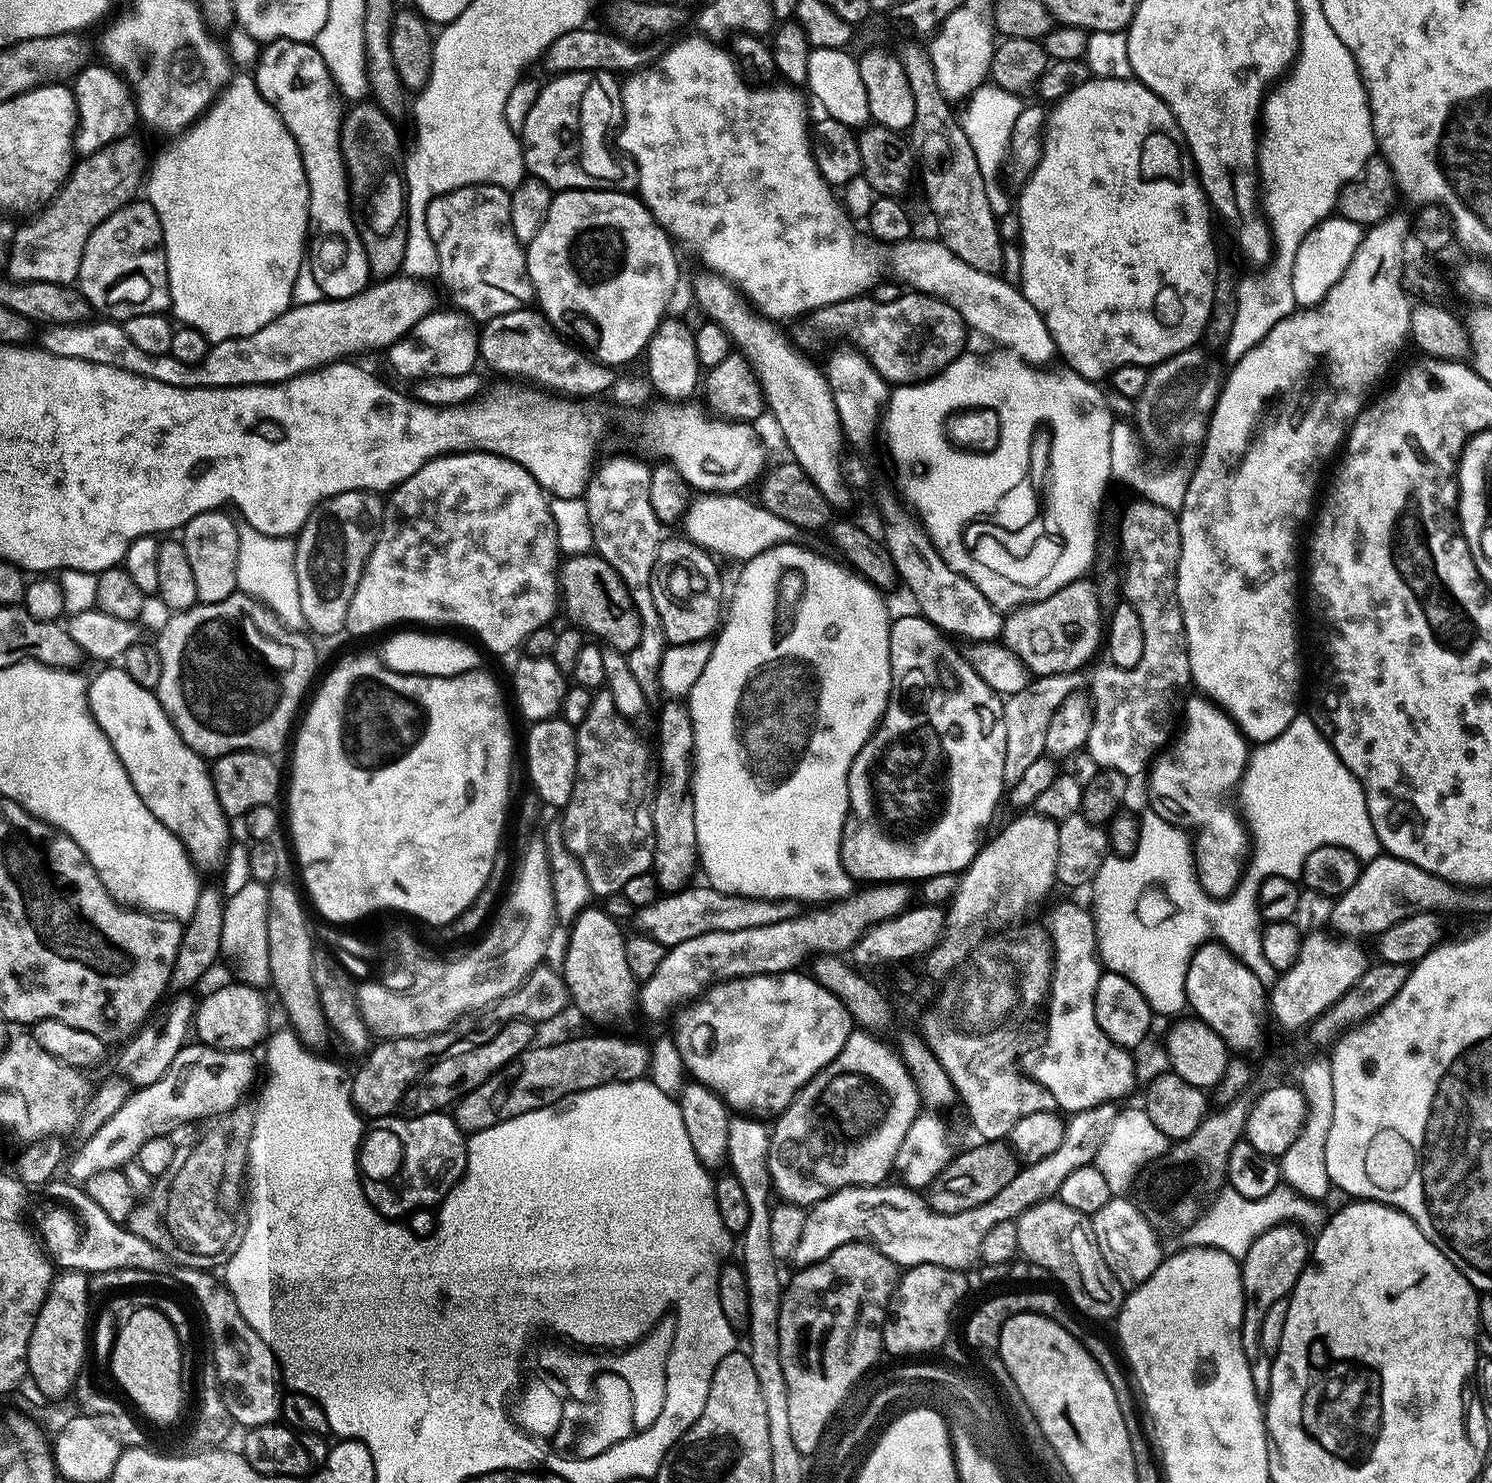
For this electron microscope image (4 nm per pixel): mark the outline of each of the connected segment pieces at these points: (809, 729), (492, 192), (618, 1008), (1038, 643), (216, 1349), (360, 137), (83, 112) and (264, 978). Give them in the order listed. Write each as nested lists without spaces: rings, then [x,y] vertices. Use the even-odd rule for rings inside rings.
[[[779,544],[753,560],[743,561],[736,589],[732,592],[732,605],[727,605],[726,619],[712,645],[710,662],[702,670],[702,678],[694,682],[686,697],[693,722],[694,763],[691,766],[691,795],[694,804],[694,821],[697,823],[697,850],[699,867],[708,875],[707,883],[720,892],[735,896],[749,896],[763,900],[810,900],[812,904],[831,902],[854,891],[854,881],[840,863],[840,842],[844,837],[844,824],[848,820],[848,775],[850,766],[872,736],[892,699],[892,671],[890,670],[890,630],[892,620],[884,605],[881,589],[857,574],[843,563],[835,564],[808,548],[796,544]],[[784,571],[797,572],[804,579],[804,593],[792,620],[792,629],[781,640],[776,640],[776,595],[780,592],[780,579]]]
[[[473,184],[470,188],[458,188],[454,192],[434,197],[428,207],[428,233],[438,250],[439,279],[448,286],[453,300],[451,303],[477,322],[487,322],[496,316],[527,308],[534,300],[532,283],[528,277],[526,248],[514,234],[510,222],[511,201],[507,188]]]
[[[600,906],[585,908],[570,925],[568,954],[562,971],[564,984],[568,987],[571,1003],[577,1004],[581,1014],[589,1016],[596,1024],[624,1020],[638,1008],[638,981],[630,974],[624,949],[626,936],[620,933],[620,927]]]
[[[1081,578],[1060,584],[1057,589],[1033,604],[1011,609],[1004,616],[1002,642],[1028,667],[1033,677],[1064,676],[1082,667],[1102,644],[1102,605],[1097,585]],[[1056,642],[1060,642],[1060,648],[1054,646]]]
[[[177,1267],[174,1272],[175,1283],[181,1288],[189,1288],[194,1299],[200,1303],[200,1312],[208,1323],[212,1335],[211,1357],[216,1361],[219,1389],[229,1414],[241,1429],[260,1428],[263,1424],[274,1424],[281,1419],[282,1399],[280,1366],[276,1356],[262,1342],[262,1338],[238,1310],[238,1302],[230,1294],[228,1285],[216,1280],[211,1271],[203,1268]],[[276,1383],[278,1385],[276,1385]]]
[[[356,102],[351,105],[352,109],[343,113],[340,121],[340,149],[344,155],[344,169],[348,171],[348,195],[352,206],[352,218],[356,221],[356,232],[360,235],[360,247],[363,259],[368,259],[368,268],[376,275],[377,281],[387,280],[397,275],[404,267],[404,255],[406,254],[406,238],[408,237],[408,197],[402,171],[402,152],[400,156],[400,132],[397,121],[387,116],[384,111],[374,102]]]
[[[89,63],[74,78],[76,97],[76,118],[78,127],[74,137],[74,148],[81,157],[100,151],[108,143],[122,139],[133,131],[138,124],[136,98],[128,81],[119,72],[103,63]],[[104,67],[104,68],[103,68]]]
[[[246,880],[224,903],[221,951],[232,962],[233,979],[259,990],[271,983],[269,966],[268,898],[269,887]]]

